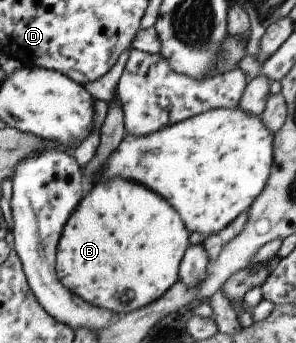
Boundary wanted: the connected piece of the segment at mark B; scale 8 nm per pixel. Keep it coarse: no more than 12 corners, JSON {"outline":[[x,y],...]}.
{"outline":[[87,187],[55,250],[62,286],[117,315],[179,280],[189,233],[154,191]]}

